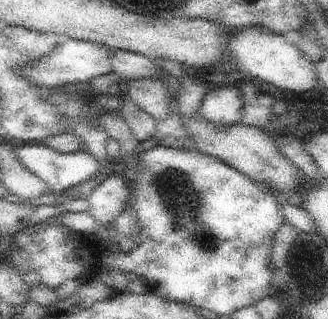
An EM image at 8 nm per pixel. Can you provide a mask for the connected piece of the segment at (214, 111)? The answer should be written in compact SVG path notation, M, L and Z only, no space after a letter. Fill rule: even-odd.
M212 85L198 113L219 126L233 126L242 122L244 100L241 88Z

